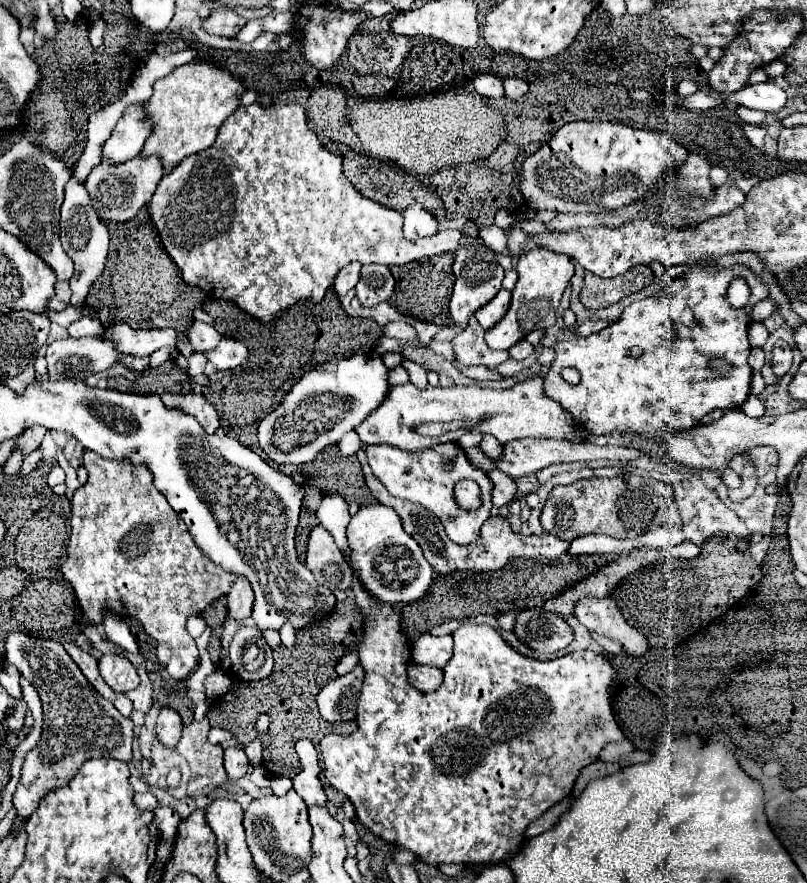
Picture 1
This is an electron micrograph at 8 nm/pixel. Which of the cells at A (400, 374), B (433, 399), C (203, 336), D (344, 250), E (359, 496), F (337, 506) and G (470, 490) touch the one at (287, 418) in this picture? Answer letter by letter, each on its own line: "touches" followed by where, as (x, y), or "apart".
A: touches (387, 377)
B: touches (376, 408)
C: apart
D: apart
E: touches (307, 463)
F: apart
G: apart

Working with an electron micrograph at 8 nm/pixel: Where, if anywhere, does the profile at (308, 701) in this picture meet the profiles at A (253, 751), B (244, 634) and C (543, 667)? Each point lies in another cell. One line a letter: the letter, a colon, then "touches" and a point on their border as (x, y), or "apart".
A: touches (260, 746)
B: touches (260, 679)
C: touches (363, 627)

